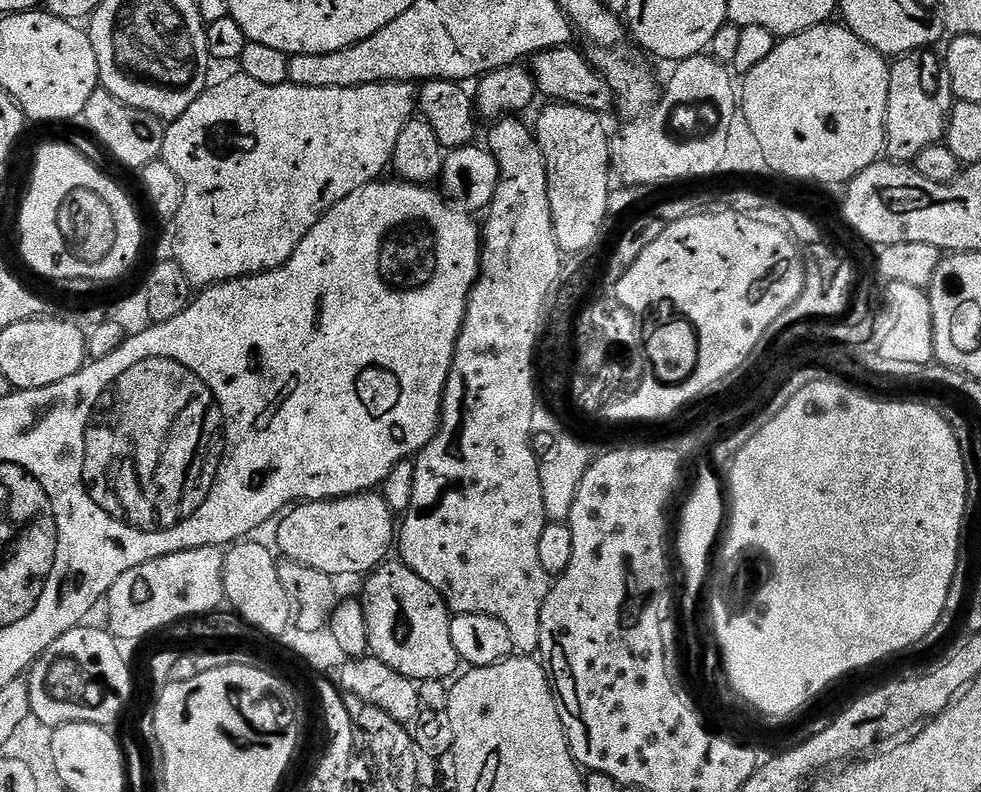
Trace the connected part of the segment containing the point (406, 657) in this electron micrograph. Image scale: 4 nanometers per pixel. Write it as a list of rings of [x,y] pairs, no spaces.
[[[403,562],[392,563],[381,564],[363,581],[362,603],[371,655],[413,682],[455,677],[462,661],[458,650],[454,650],[454,638],[450,638],[453,613],[448,611],[448,603],[430,582],[422,582]]]

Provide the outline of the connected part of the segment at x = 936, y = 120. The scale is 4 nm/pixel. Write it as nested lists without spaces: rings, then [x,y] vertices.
[[[921,50],[901,56],[889,67],[890,94],[886,106],[886,156],[892,162],[915,161],[926,146],[934,146],[944,139],[948,114],[952,111],[952,87],[944,65],[935,51]]]

